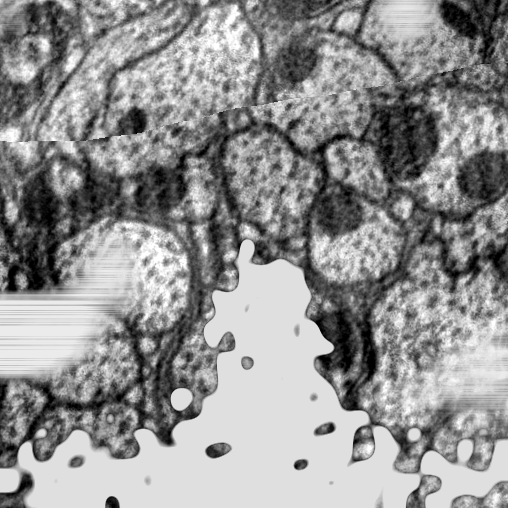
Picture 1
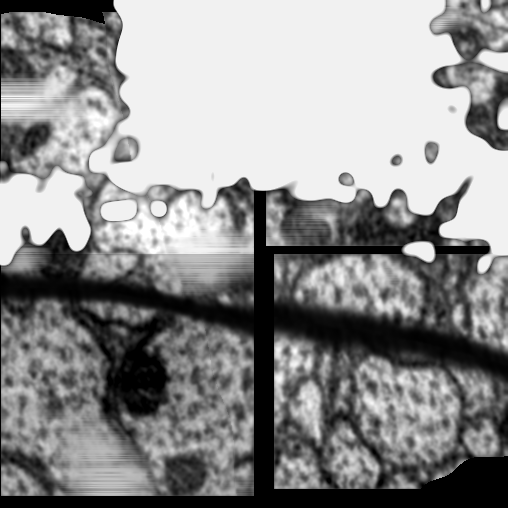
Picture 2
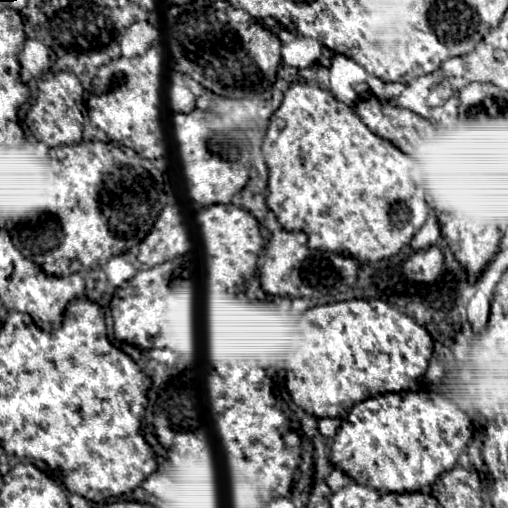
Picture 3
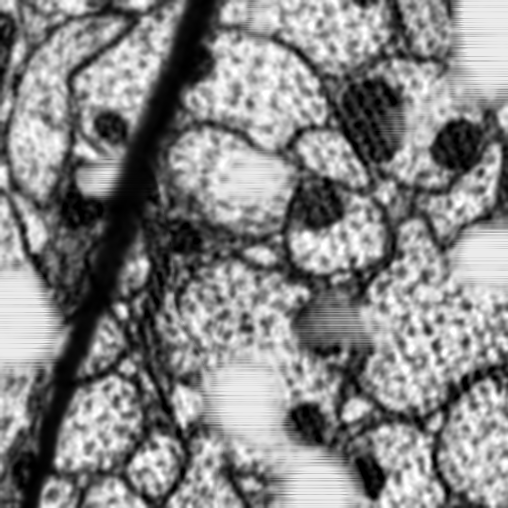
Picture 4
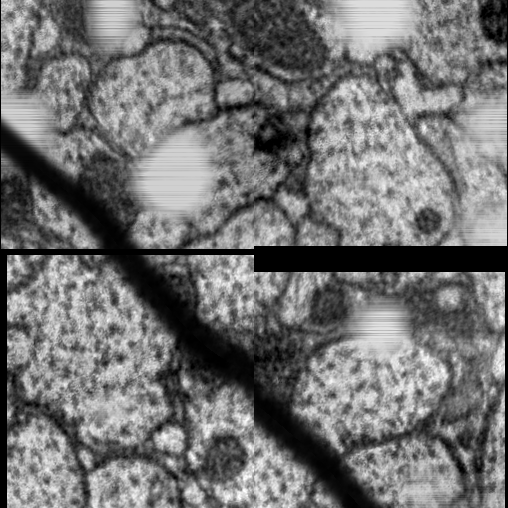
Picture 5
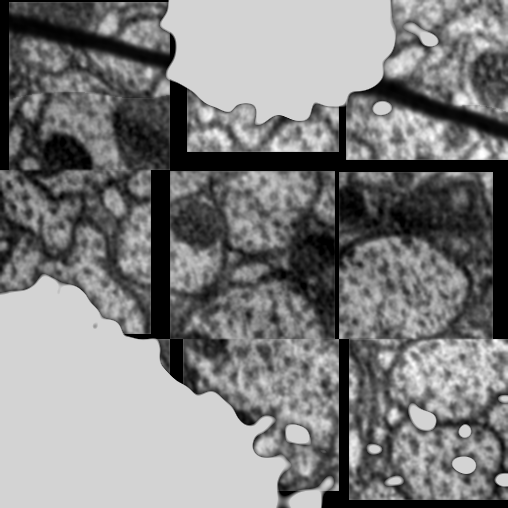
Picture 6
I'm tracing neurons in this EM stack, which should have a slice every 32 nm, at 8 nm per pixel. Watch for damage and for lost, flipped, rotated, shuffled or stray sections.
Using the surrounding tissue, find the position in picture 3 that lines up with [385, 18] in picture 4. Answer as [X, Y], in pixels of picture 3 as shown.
[96, 103]

